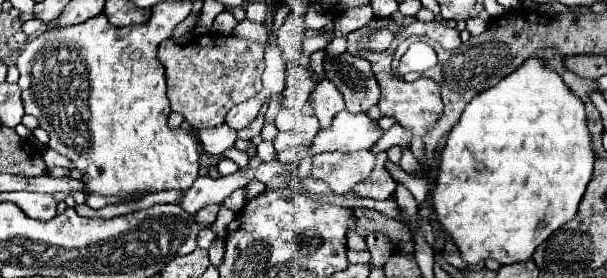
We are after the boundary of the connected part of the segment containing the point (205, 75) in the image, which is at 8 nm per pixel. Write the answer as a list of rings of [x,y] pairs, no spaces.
[[[207,33],[189,41],[189,45],[163,41],[157,55],[165,67],[171,109],[181,113],[187,123],[197,129],[225,123],[225,115],[233,105],[243,103],[261,91],[261,73],[265,69],[263,45],[255,41],[245,41],[237,35]]]

